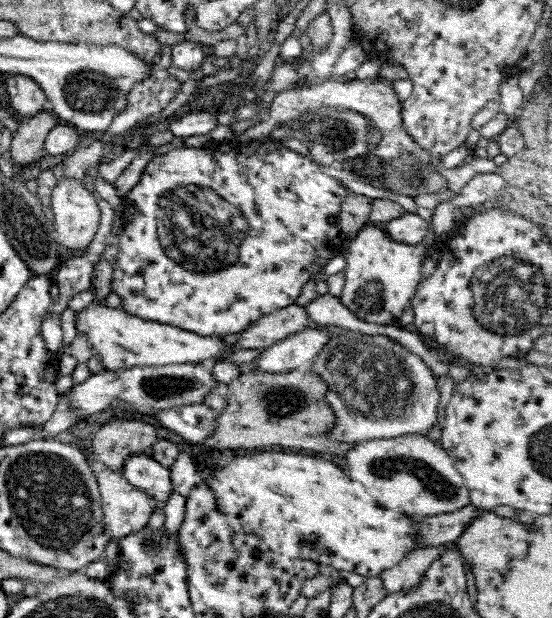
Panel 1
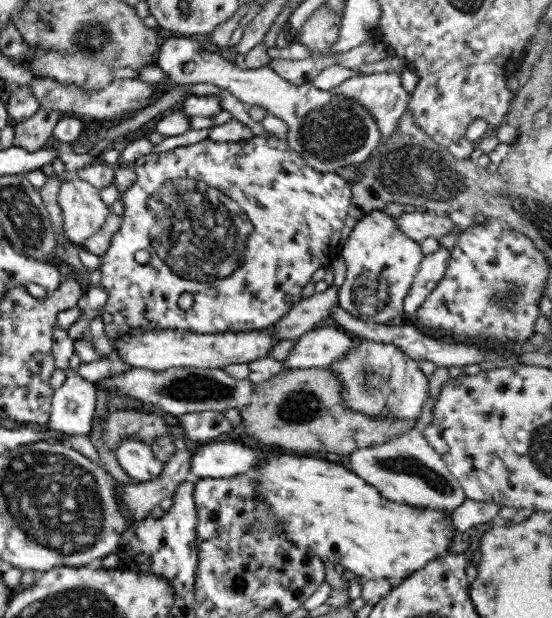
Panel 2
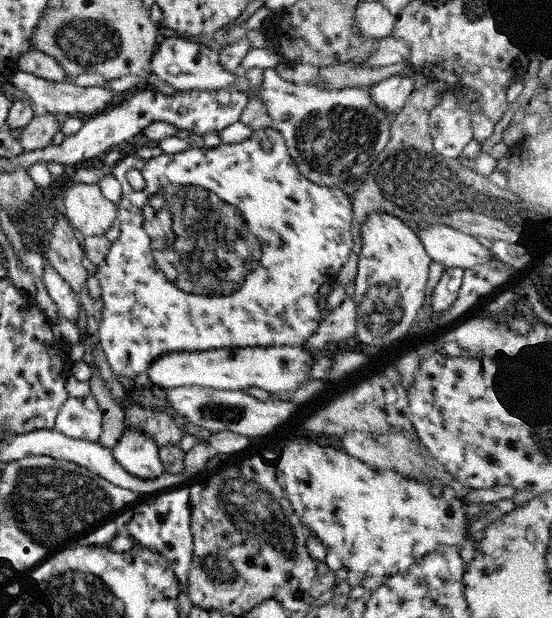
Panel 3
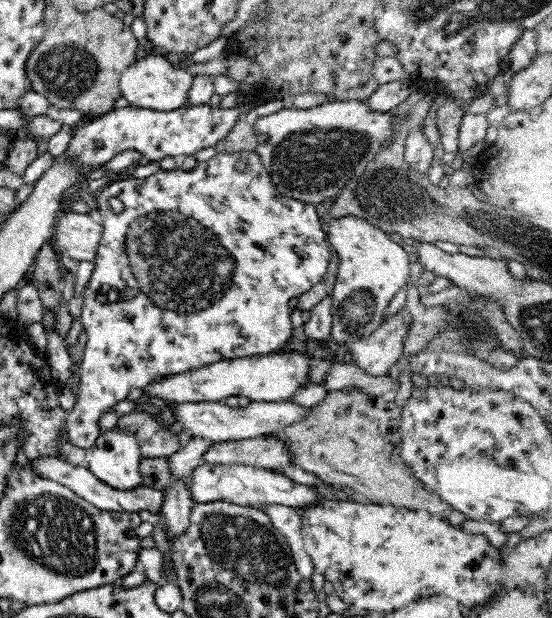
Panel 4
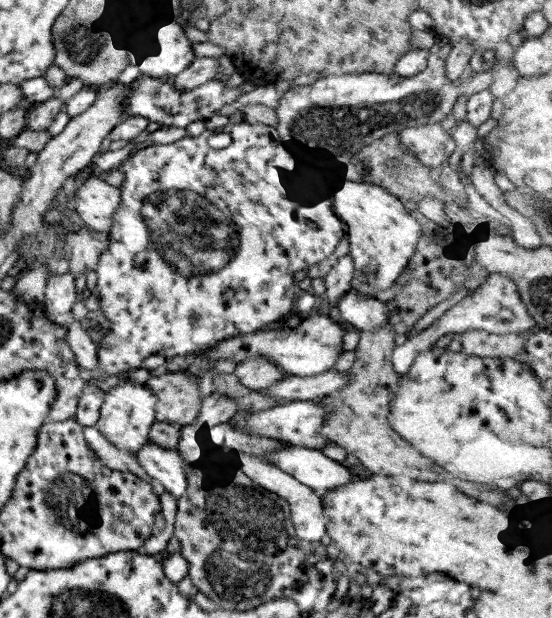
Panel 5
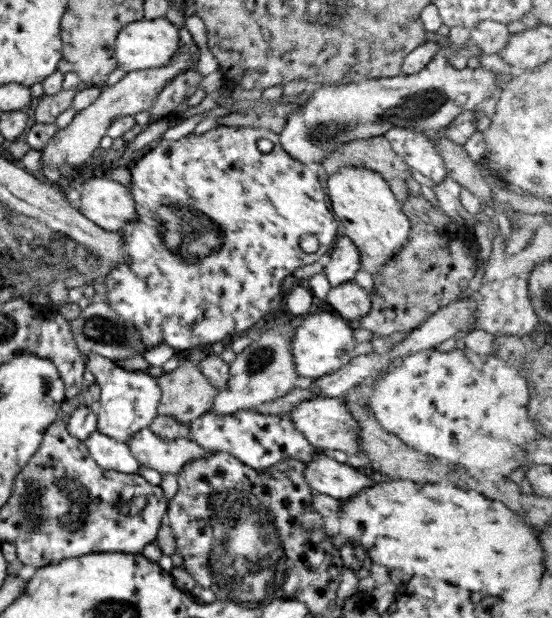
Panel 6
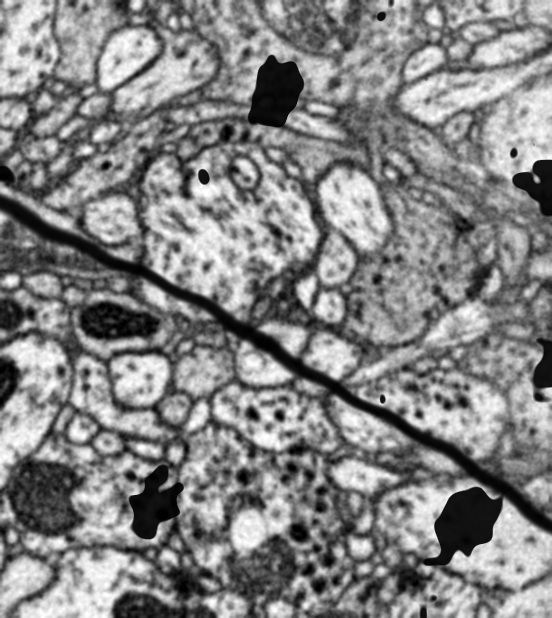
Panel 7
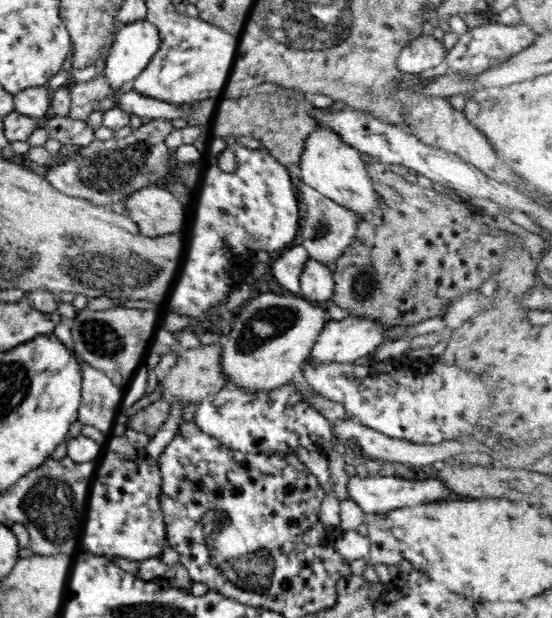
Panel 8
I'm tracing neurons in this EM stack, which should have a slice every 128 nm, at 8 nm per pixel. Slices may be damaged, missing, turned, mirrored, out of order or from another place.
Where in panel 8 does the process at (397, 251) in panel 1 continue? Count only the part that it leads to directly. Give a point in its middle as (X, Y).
(328, 166)

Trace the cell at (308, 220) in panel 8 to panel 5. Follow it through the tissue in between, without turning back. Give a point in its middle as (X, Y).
(336, 280)

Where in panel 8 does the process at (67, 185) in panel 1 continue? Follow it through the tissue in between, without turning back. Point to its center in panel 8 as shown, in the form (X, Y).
(156, 212)

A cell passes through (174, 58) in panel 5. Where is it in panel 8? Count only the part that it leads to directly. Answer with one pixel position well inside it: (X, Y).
(134, 46)

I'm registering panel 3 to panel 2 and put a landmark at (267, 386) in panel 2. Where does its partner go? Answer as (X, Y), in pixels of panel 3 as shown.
(281, 410)

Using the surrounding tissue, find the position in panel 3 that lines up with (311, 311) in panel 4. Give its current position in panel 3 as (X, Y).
(336, 302)

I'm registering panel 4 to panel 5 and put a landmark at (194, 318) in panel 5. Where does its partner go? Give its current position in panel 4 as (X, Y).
(182, 348)

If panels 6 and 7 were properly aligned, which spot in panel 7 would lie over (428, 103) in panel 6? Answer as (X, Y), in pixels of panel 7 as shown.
(424, 109)

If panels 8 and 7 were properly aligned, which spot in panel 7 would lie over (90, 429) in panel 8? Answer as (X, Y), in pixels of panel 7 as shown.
(81, 417)

